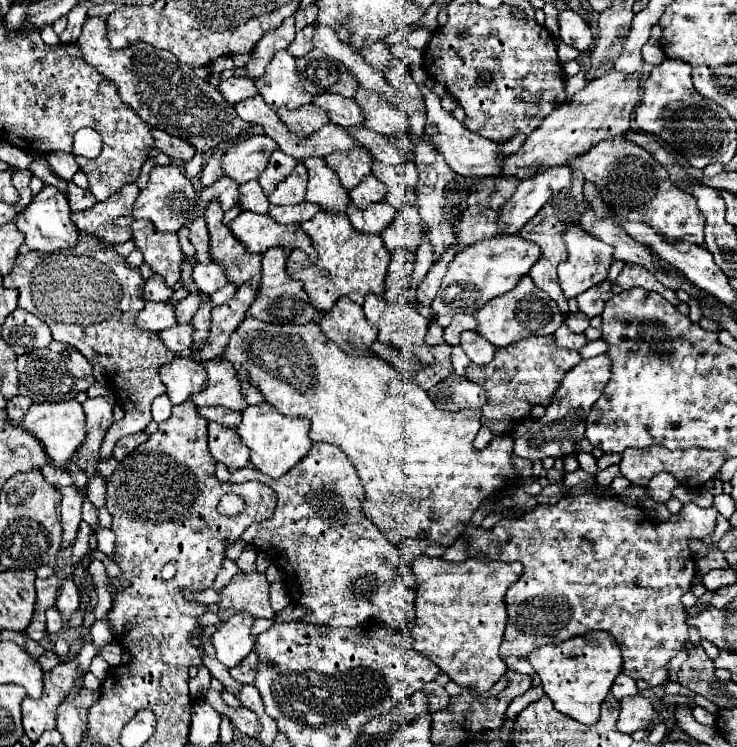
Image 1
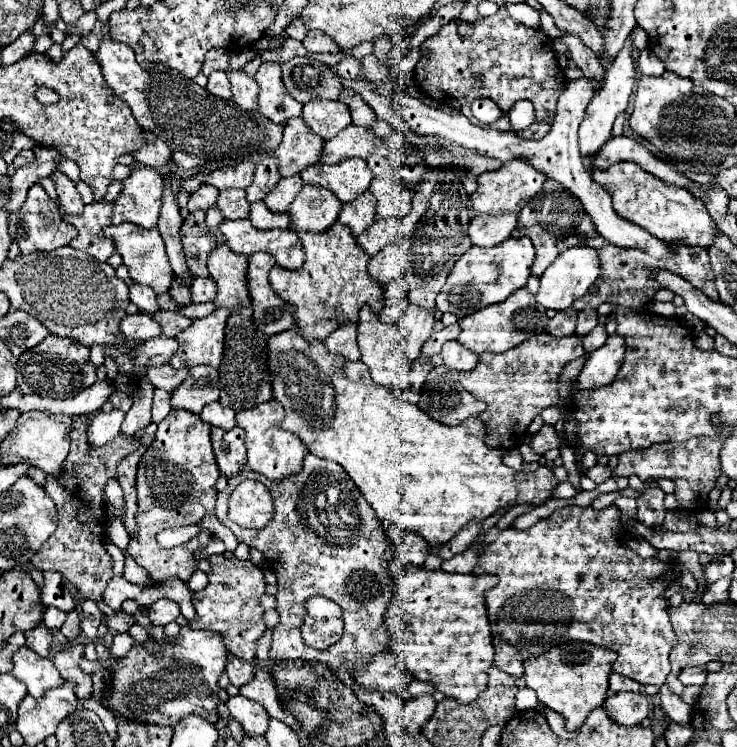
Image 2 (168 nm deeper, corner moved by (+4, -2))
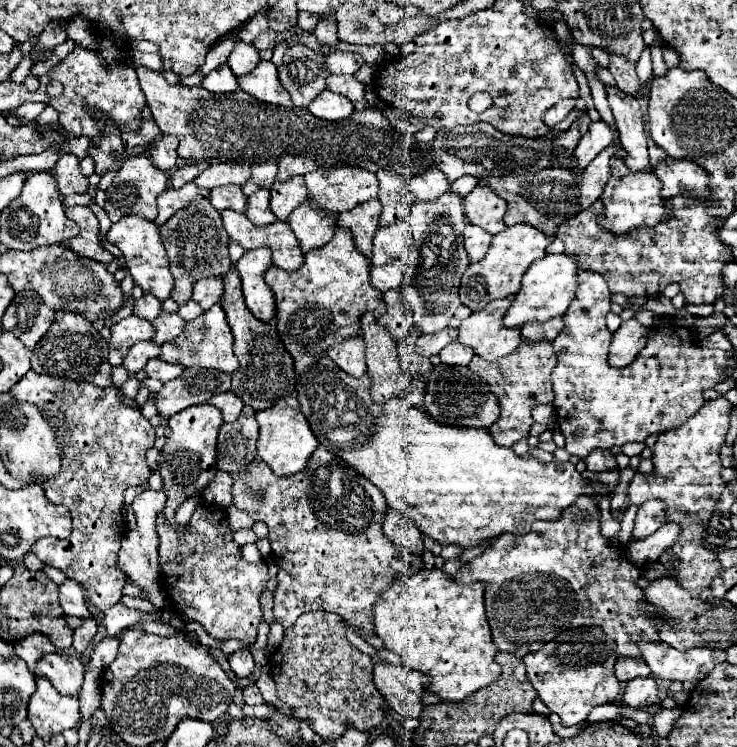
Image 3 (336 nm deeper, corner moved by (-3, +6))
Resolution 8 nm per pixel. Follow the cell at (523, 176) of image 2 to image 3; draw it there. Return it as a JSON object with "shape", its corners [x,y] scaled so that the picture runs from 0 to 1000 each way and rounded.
{"shape":[[[646,249],[630,268],[630,289],[638,300],[657,305],[662,313],[676,313],[687,305],[684,300],[687,270],[678,268],[665,252]]]}

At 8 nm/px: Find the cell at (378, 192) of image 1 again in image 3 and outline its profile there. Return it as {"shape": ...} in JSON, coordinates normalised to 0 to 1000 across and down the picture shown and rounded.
{"shape":[[[499,268],[497,273],[488,273],[486,278],[478,278],[469,284],[469,289],[459,289],[459,303],[472,305],[478,311],[483,335],[505,348],[505,319],[513,308],[513,289],[518,284],[518,273],[513,268]]]}

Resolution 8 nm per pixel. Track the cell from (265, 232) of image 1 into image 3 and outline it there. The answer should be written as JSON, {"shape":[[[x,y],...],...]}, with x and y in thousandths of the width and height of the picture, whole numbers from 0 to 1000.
{"shape":[[[301,284],[304,305],[312,321],[323,324],[331,335],[366,332],[369,351],[383,361],[404,361],[412,348],[412,337],[404,332],[402,316],[388,297],[372,297],[364,303],[345,303],[331,286]]]}

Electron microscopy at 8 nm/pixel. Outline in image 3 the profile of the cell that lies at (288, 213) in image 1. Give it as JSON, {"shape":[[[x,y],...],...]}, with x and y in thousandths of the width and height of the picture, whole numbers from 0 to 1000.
{"shape":[[[350,254],[336,265],[336,278],[331,284],[345,303],[364,303],[374,297],[374,289],[366,284],[366,254]]]}

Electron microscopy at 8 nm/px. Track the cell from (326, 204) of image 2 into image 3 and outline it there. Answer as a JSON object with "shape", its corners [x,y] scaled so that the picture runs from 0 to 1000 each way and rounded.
{"shape":[[[415,270],[393,286],[391,300],[412,337],[437,332],[450,319],[456,305],[456,300],[448,300],[448,295],[442,295],[442,289],[437,289],[431,278],[426,278],[426,273]]]}

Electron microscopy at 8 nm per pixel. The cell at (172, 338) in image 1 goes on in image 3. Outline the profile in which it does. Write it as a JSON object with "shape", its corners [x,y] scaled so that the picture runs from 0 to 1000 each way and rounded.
{"shape":[[[204,455],[201,458],[187,458],[174,469],[166,490],[174,498],[190,498],[204,479],[214,479],[214,477],[217,477],[217,463],[214,461],[206,461]]]}

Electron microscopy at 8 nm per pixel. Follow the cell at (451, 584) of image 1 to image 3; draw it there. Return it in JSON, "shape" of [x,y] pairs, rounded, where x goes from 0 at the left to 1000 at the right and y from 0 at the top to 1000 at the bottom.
{"shape":[[[567,763],[537,776],[507,809],[507,846],[521,865],[537,873],[548,892],[567,897],[583,908],[578,926],[597,932],[605,940],[624,940],[640,926],[665,918],[678,905],[678,892],[670,886],[673,865],[665,854],[665,838],[657,819],[657,782],[619,782],[600,763]]]}

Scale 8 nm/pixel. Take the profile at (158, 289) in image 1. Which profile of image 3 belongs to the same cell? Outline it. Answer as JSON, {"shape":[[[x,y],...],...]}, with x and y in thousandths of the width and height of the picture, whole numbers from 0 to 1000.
{"shape":[[[193,396],[182,407],[182,420],[190,423],[190,426],[195,426],[195,428],[201,428],[201,431],[209,431],[217,418],[220,418],[220,404],[209,402],[206,396]]]}

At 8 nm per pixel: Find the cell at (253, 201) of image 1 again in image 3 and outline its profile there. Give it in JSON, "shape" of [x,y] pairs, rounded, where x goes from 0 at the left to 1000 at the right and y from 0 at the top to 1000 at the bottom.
{"shape":[[[307,246],[285,254],[285,273],[301,284],[301,281],[320,281],[320,284],[334,284],[334,262],[328,260],[326,249],[320,246]]]}

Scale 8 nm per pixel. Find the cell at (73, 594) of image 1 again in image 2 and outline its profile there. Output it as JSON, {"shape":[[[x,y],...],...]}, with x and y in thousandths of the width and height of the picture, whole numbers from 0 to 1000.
{"shape":[[[102,817],[91,819],[91,830],[88,830],[88,835],[83,838],[83,846],[85,846],[85,851],[88,851],[91,857],[99,857],[99,854],[107,849],[107,822],[104,822]]]}

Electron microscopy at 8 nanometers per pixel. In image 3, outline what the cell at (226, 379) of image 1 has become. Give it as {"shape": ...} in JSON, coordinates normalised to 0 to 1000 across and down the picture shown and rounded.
{"shape":[[[250,493],[247,501],[231,511],[223,511],[220,522],[209,530],[212,549],[220,560],[233,560],[250,546],[277,541],[293,525],[312,522],[312,501]]]}

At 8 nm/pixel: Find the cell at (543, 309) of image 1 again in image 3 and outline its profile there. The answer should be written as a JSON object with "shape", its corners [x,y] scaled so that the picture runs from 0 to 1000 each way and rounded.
{"shape":[[[692,399],[670,402],[657,415],[640,418],[638,426],[627,428],[619,455],[630,463],[638,463],[646,477],[651,477],[662,485],[670,485],[681,477],[689,477],[692,471],[697,471],[706,461],[706,439],[681,439],[681,418],[687,418],[687,407],[692,407]]]}

